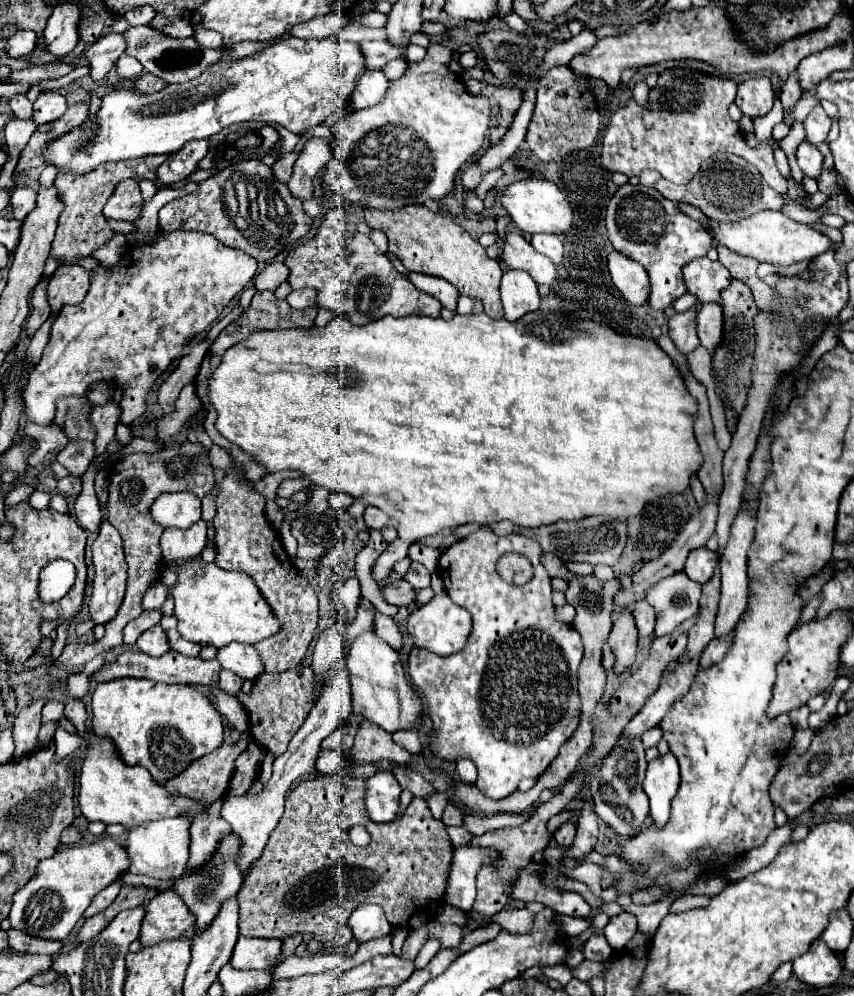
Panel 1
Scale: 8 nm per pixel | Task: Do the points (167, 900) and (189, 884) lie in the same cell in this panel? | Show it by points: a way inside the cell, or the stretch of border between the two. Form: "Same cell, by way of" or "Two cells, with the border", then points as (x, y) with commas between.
Two cells, with the border (174, 888), (174, 891), (180, 895), (188, 909), (195, 915), (195, 930), (197, 932)

